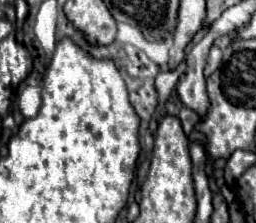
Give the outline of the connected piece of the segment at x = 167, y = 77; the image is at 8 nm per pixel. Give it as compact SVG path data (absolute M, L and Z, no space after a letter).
M183 61L179 67L175 67L175 69L171 69L171 71L159 71L159 75L157 75L157 79L155 79L159 109L165 107L165 101L167 101L169 95L173 93L175 85L177 85L179 77L185 73L185 69L187 69L187 65L185 65L185 61Z

